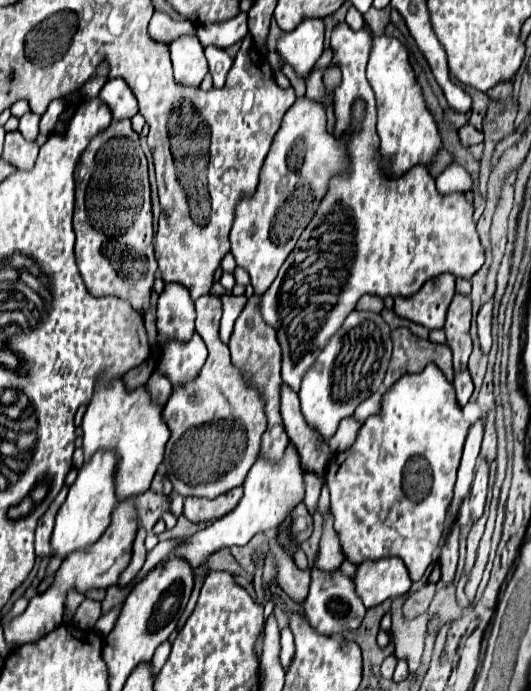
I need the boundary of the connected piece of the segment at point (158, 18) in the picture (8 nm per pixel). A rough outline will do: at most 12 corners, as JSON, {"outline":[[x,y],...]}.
{"outline":[[154,12],[148,34],[162,44],[194,36],[196,26]]}

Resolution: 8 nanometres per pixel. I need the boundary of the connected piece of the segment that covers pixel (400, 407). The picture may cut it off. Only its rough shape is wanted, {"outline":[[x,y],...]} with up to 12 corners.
{"outline":[[436,364],[326,472],[352,564],[424,576],[468,428]]}

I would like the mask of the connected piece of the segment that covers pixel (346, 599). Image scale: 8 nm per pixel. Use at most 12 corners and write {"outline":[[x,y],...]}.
{"outline":[[310,568],[300,602],[322,634],[354,630],[364,604],[340,568]]}

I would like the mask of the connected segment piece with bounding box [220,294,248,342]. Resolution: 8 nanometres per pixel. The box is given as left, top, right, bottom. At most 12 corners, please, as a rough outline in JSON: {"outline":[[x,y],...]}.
{"outline":[[222,294],[220,338],[228,342],[248,298]]}

